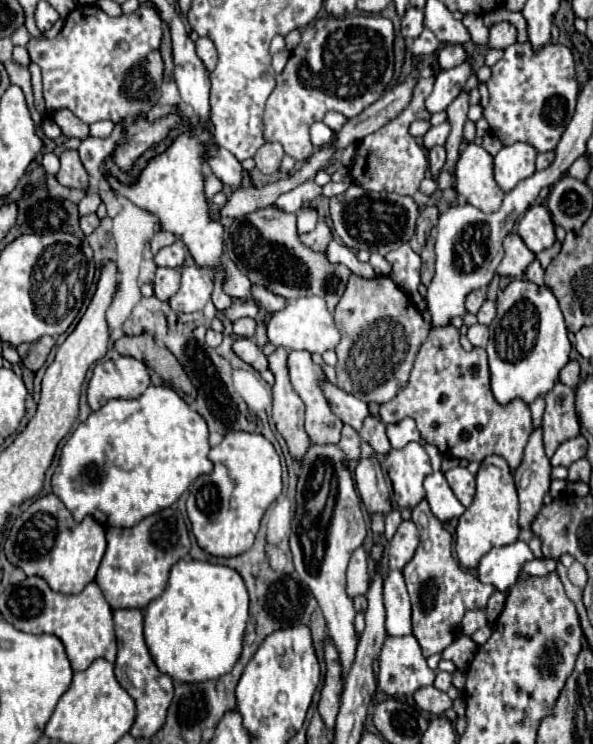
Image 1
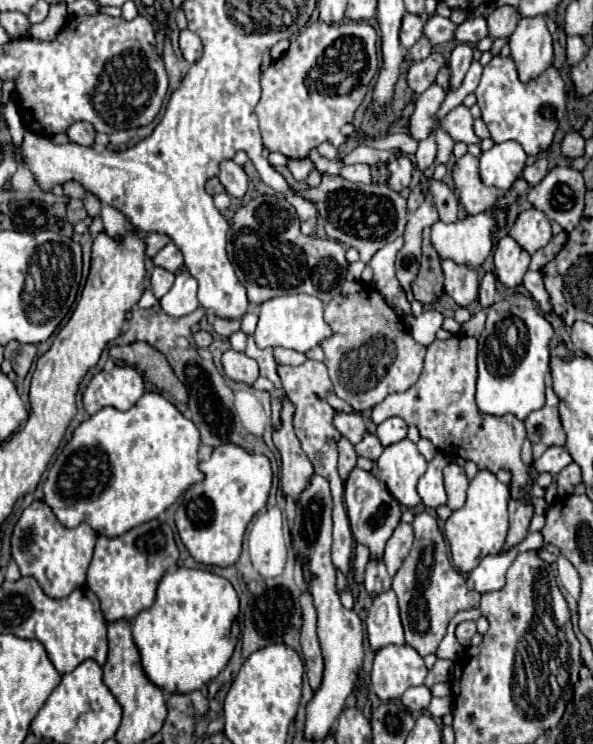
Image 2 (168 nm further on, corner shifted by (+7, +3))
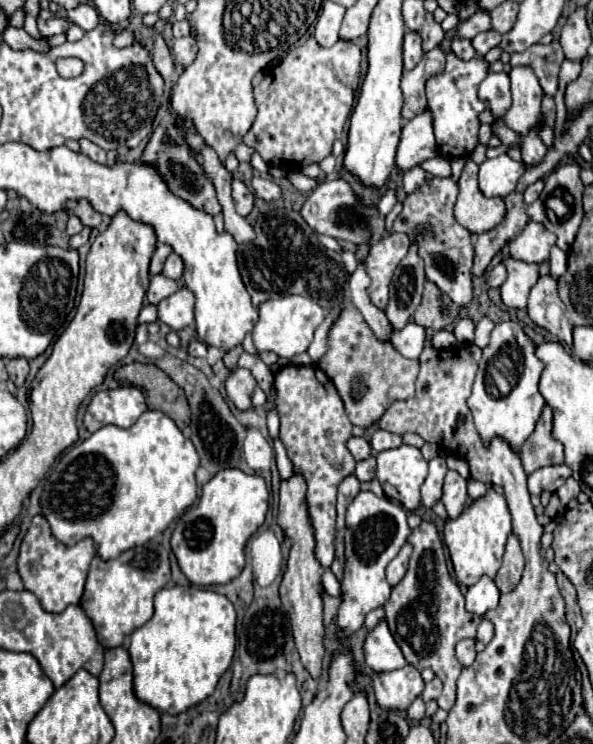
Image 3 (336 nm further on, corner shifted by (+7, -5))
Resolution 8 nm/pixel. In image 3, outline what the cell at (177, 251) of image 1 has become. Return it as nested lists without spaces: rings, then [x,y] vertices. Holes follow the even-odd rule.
[[[171,253],[171,255],[167,257],[161,273],[163,273],[165,277],[169,277],[169,279],[179,281],[181,275],[183,275],[183,261],[181,261],[181,257],[179,257],[177,253]]]

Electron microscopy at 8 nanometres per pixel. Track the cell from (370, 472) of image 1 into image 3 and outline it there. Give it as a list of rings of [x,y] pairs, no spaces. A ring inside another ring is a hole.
[[[359,491],[353,503],[347,507],[347,517],[345,517],[347,563],[345,563],[345,577],[341,581],[343,603],[337,611],[339,635],[349,637],[363,625],[363,619],[371,609],[385,605],[391,591],[391,585],[385,579],[385,567],[399,553],[409,533],[411,529],[407,525],[407,513],[403,511],[403,507],[395,505],[387,497],[377,497],[371,491]]]

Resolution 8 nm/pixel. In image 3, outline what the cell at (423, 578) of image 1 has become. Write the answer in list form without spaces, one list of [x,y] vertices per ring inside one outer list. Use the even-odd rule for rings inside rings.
[[[421,523],[409,535],[409,543],[413,545],[409,569],[403,581],[391,589],[391,597],[385,603],[385,617],[407,663],[417,669],[431,667],[443,681],[443,693],[437,703],[449,711],[455,705],[455,683],[463,669],[455,657],[455,643],[465,637],[475,637],[481,617],[465,609],[463,593],[447,571],[443,543],[435,525]]]

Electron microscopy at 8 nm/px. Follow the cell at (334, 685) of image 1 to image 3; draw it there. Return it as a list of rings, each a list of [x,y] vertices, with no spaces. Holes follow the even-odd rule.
[[[293,473],[289,479],[281,481],[281,501],[279,501],[279,515],[277,523],[283,527],[285,535],[293,539],[293,547],[289,551],[289,561],[287,561],[287,571],[281,581],[281,603],[285,609],[289,609],[291,617],[291,627],[293,627],[293,637],[297,651],[301,655],[303,667],[311,673],[313,679],[319,679],[321,675],[321,663],[325,655],[323,647],[323,637],[325,637],[325,627],[323,627],[323,567],[315,557],[315,531],[311,525],[309,517],[309,507],[307,507],[307,483],[301,473]]]

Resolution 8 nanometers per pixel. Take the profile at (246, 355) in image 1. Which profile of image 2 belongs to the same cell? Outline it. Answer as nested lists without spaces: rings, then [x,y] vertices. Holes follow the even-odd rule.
[[[233,349],[225,351],[223,353],[223,369],[225,369],[225,375],[237,383],[247,383],[247,385],[253,385],[255,379],[259,377],[259,369],[257,369],[257,363],[247,357],[245,353],[237,353]]]

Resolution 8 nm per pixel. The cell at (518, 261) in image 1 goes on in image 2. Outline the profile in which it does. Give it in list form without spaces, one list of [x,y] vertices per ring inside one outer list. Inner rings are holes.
[[[507,235],[497,243],[495,249],[495,275],[505,287],[517,287],[529,269],[529,261],[531,255]]]

